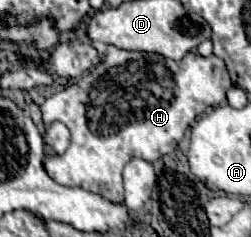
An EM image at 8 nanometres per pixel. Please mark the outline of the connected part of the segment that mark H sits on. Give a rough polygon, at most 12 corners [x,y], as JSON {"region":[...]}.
{"region":[[107,46],[49,96],[61,186],[123,200],[131,158],[171,154],[233,86],[217,56]]}

